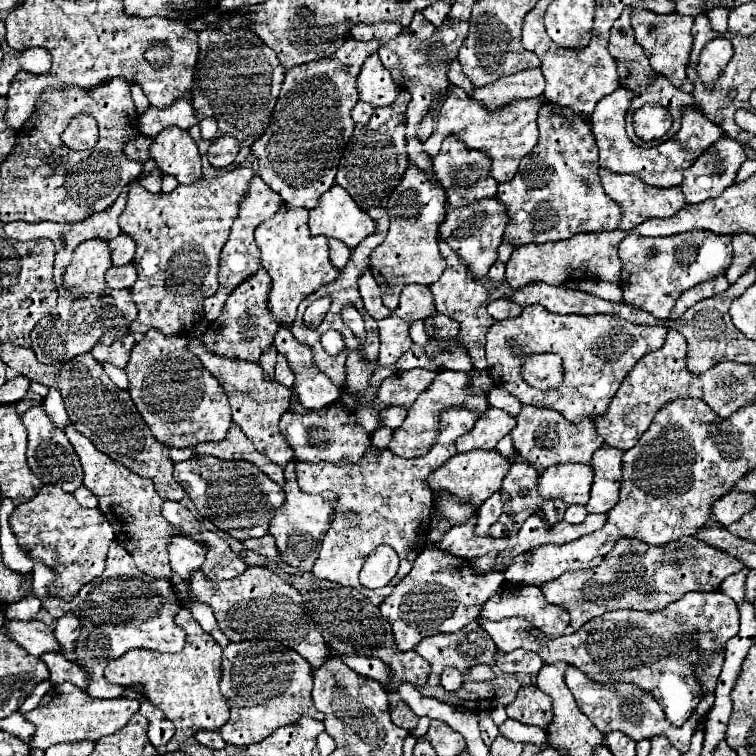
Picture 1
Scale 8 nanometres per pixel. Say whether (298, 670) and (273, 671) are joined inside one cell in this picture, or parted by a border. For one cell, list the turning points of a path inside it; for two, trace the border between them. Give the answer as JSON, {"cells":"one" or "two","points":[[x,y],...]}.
{"cells":"one","points":[[298,669]]}

